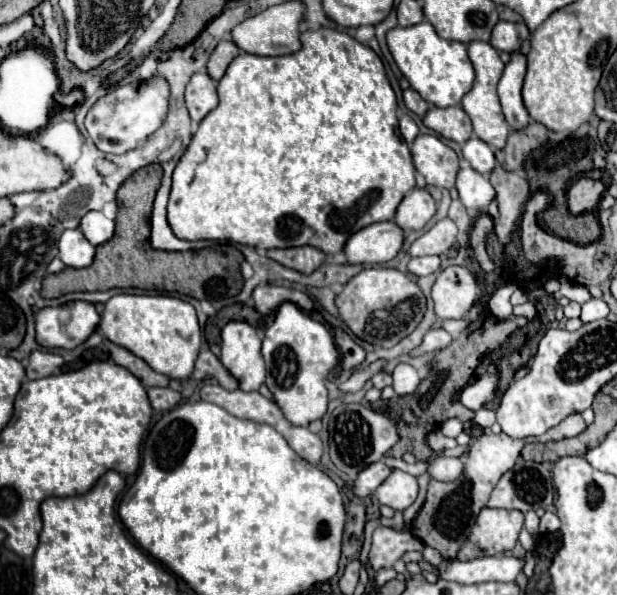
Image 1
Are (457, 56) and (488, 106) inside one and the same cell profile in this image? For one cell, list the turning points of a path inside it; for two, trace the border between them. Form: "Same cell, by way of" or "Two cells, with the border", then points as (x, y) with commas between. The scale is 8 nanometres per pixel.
Two cells, with the border (460, 105), (462, 97), (465, 97), (465, 94), (473, 87), (473, 82), (475, 81), (473, 63), (467, 52), (468, 45)

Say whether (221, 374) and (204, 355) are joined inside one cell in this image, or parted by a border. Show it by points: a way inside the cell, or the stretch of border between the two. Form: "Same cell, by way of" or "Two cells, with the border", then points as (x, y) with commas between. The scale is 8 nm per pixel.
Same cell, by way of (214, 365)

